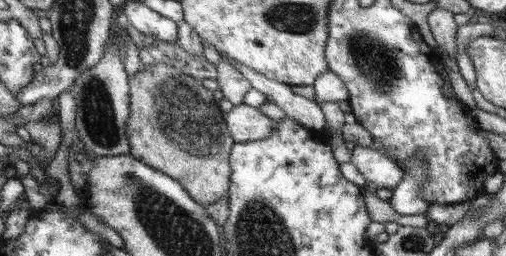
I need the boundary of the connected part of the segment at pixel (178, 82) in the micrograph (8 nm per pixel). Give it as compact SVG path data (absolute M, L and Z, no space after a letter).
M168 61L142 68L129 75L129 81L131 115L126 122L126 137L130 141L130 154L156 170L170 174L199 204L212 204L228 198L234 175L231 169L231 149L239 142L230 134L226 113L223 112L223 105L219 105L219 97L215 97L214 91L207 89L202 80L182 73Z

